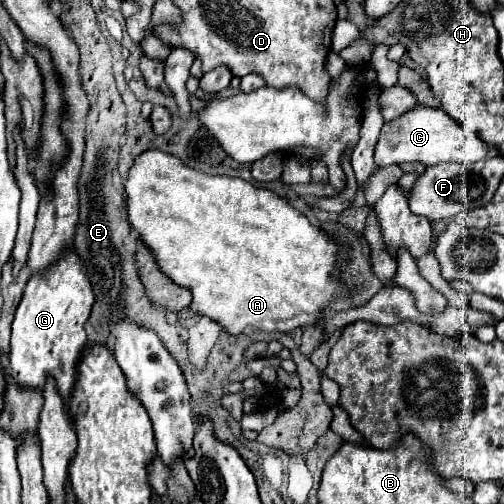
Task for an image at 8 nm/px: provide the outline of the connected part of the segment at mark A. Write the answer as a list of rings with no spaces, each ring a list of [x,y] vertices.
[[[145,151],[135,159],[129,171],[125,193],[129,223],[153,251],[159,269],[177,285],[191,289],[191,309],[195,313],[217,321],[233,335],[249,327],[269,333],[291,333],[315,325],[321,313],[347,293],[343,275],[351,247],[339,235],[311,225],[301,211],[273,191],[253,187],[243,179],[205,175],[203,171],[183,165],[183,161],[173,155]]]

